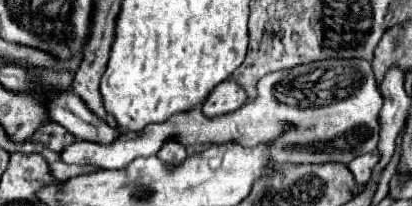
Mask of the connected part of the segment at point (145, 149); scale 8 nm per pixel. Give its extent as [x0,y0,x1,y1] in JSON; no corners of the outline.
[60,59,382,169]

